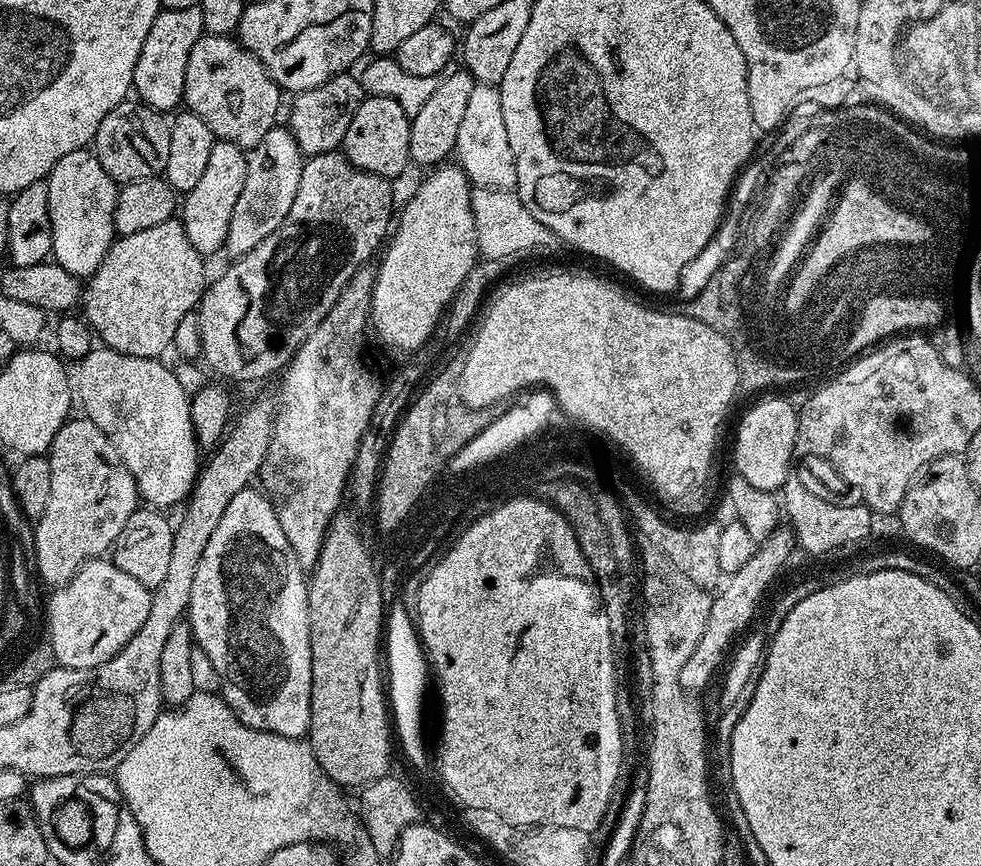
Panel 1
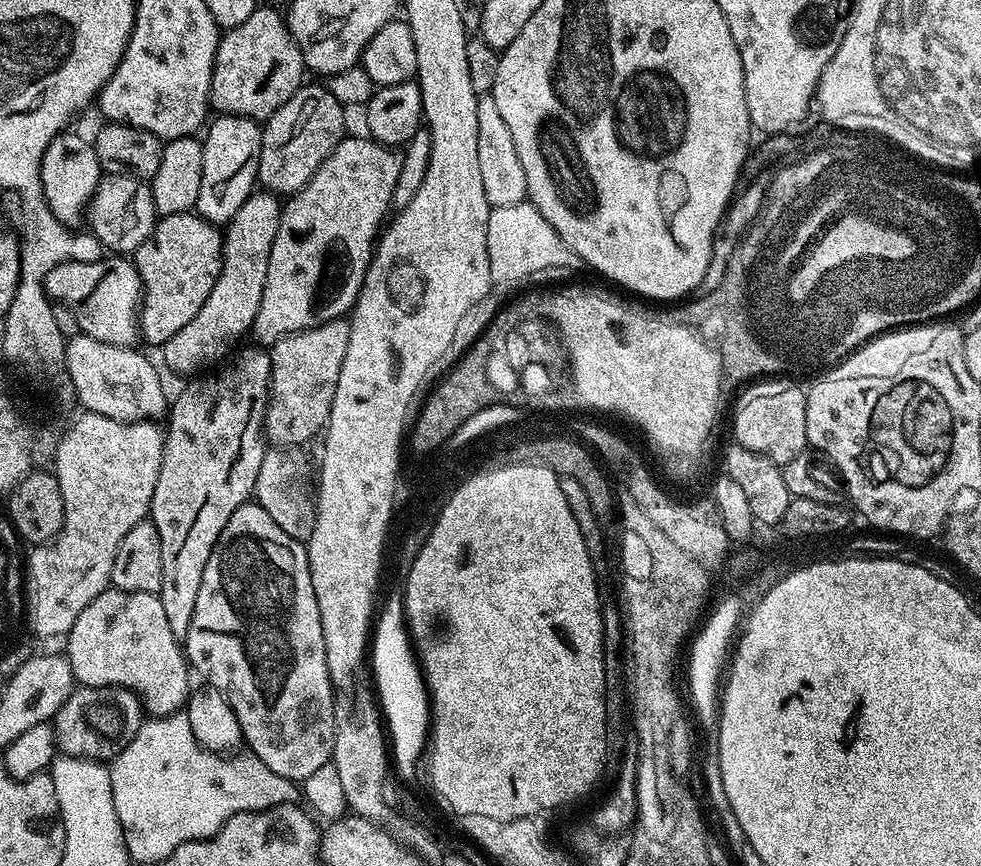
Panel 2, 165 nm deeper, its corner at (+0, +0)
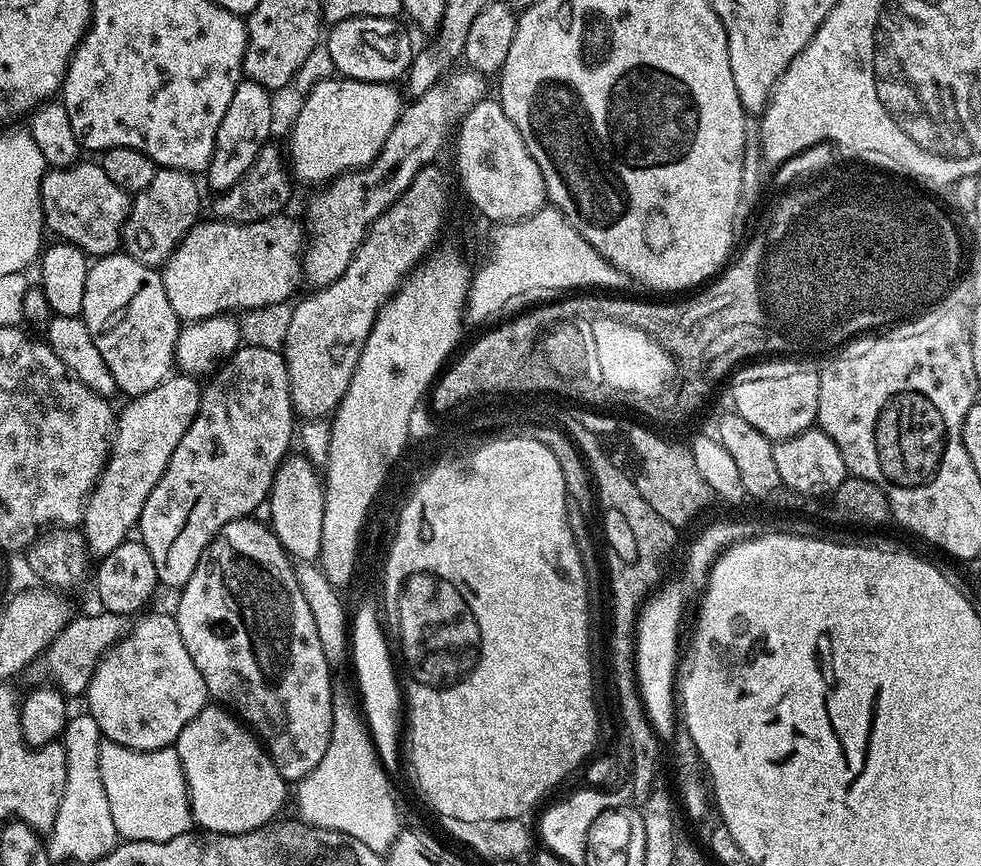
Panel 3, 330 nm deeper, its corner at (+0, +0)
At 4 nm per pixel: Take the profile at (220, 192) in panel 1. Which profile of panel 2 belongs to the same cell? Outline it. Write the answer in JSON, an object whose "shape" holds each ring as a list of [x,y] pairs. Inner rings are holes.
{"shape":[[[217,115],[202,136],[202,186],[198,189],[196,215],[217,226],[227,225],[257,187],[258,162],[262,154],[263,127],[245,116]]]}

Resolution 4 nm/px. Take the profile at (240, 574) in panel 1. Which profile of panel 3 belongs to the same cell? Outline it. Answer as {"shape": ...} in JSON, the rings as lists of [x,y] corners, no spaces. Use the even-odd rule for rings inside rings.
{"shape":[[[256,518],[230,522],[222,526],[222,530],[212,539],[210,546],[206,546],[194,574],[190,574],[190,582],[186,582],[186,586],[179,589],[178,596],[180,601],[174,609],[178,630],[182,634],[182,642],[186,642],[186,650],[190,650],[190,658],[194,658],[194,666],[198,666],[198,674],[202,674],[202,682],[206,682],[209,697],[231,709],[259,737],[284,780],[299,782],[318,766],[318,762],[326,753],[326,746],[330,743],[334,685],[332,685],[332,672],[328,669],[330,657],[322,650],[322,642],[318,638],[318,626],[314,626],[314,614],[310,614],[310,606],[306,606],[306,598],[298,586],[296,569],[284,546],[280,544],[271,527],[264,522],[259,524]]]}

